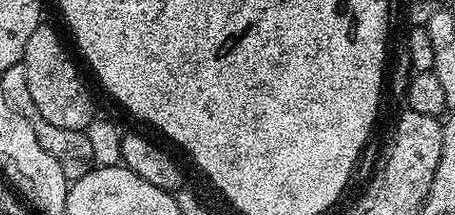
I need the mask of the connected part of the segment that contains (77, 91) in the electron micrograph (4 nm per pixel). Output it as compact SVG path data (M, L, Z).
M41 23L26 39L26 51L22 62L26 71L26 87L30 87L30 99L34 99L38 111L54 127L66 127L66 131L84 131L97 116L92 106L92 93L86 82L80 78L81 66L72 62L68 49L56 29L48 23Z

